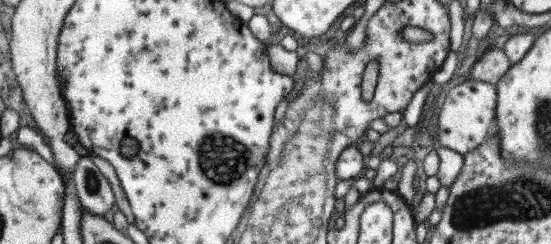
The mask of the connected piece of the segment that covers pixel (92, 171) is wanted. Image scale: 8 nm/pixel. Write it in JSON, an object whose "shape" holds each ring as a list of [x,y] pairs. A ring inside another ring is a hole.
{"shape":[[[83,156],[75,166],[73,180],[80,204],[89,213],[103,217],[115,205],[111,184],[89,156]]]}

